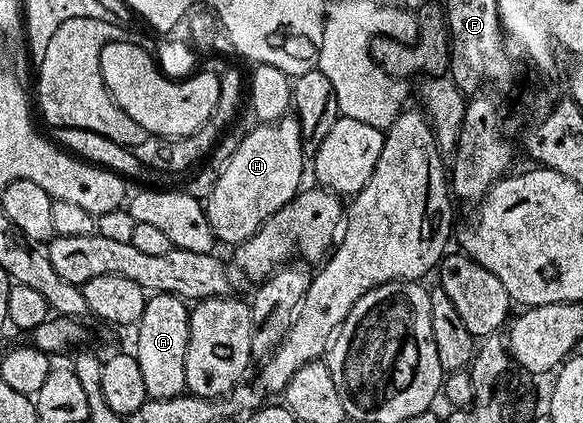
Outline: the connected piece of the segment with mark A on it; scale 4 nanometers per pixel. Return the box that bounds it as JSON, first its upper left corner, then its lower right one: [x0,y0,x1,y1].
[135,293,190,401]

